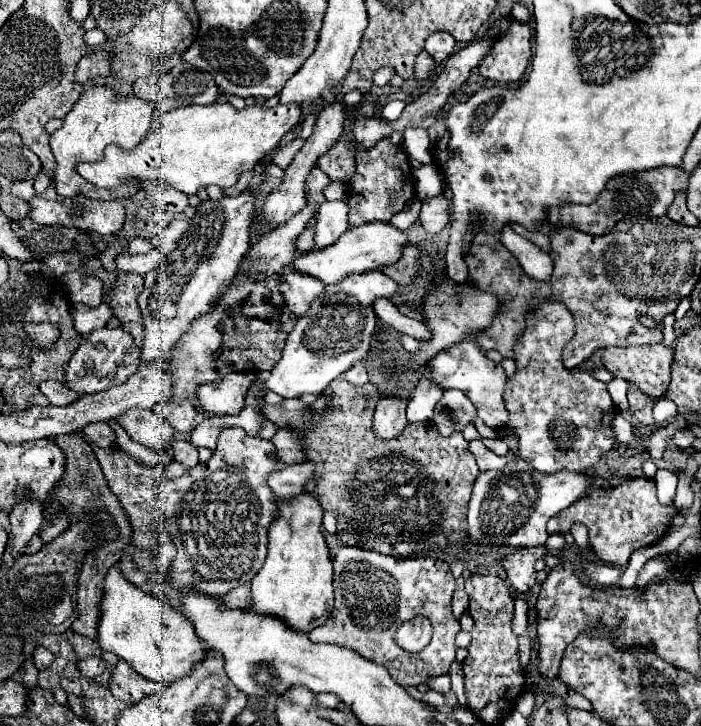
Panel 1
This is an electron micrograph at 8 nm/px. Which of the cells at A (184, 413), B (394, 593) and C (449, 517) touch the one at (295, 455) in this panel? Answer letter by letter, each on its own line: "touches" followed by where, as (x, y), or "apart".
A: apart
B: apart
C: touches (296, 434)

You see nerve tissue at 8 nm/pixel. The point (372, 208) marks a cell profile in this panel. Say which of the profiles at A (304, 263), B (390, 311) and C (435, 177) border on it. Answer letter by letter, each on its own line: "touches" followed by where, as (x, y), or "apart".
A: touches (370, 221)
B: apart
C: touches (414, 183)

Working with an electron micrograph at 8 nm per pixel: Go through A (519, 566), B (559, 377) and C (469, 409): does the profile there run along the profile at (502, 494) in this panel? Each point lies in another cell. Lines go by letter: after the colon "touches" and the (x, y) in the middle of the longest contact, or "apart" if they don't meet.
A: touches (530, 546)
B: touches (535, 469)
C: apart

